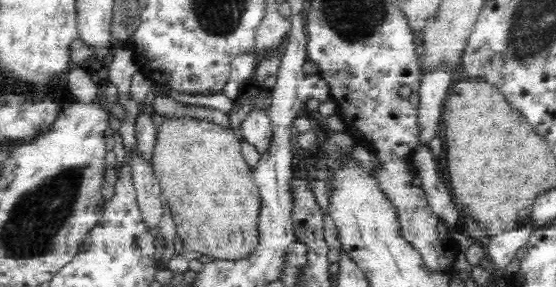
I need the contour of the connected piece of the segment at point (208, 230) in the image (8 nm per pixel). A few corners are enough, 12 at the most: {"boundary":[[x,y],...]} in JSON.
{"boundary":[[164,115],[150,161],[185,250],[246,256],[260,195],[243,140]]}

